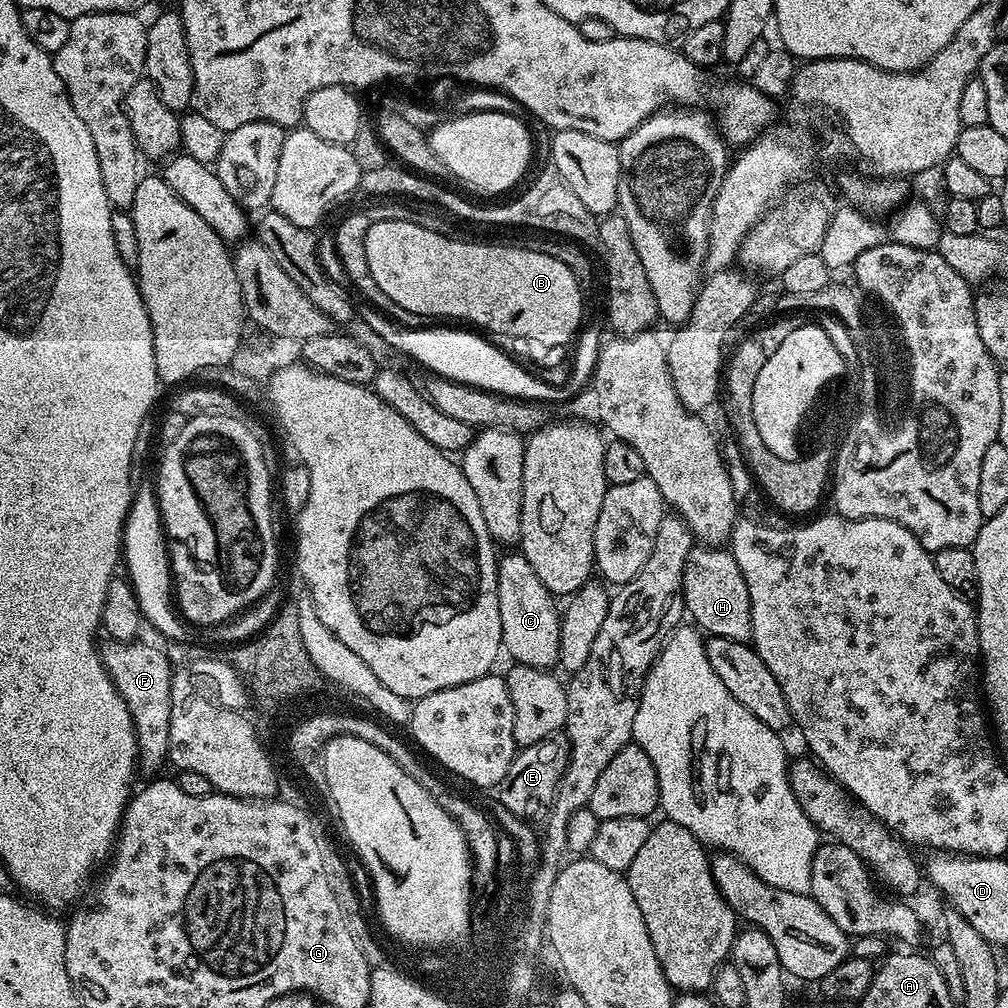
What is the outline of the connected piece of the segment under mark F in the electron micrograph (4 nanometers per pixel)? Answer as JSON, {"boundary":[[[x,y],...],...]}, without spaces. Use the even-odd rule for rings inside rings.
{"boundary":[[[108,640],[100,648],[100,657],[105,670],[110,674],[118,694],[126,702],[136,727],[138,764],[148,774],[156,774],[168,760],[170,742],[170,686],[174,665],[168,661],[167,651],[152,644],[140,644],[126,640]]]}

